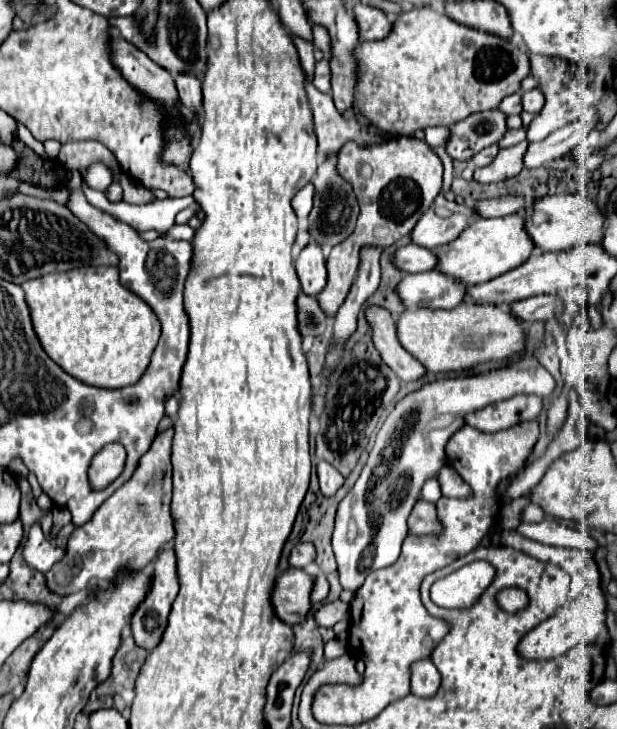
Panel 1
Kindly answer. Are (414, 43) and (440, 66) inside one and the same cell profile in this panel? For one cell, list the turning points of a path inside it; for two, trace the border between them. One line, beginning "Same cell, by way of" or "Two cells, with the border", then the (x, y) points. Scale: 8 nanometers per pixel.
Same cell, by way of (438, 61)

